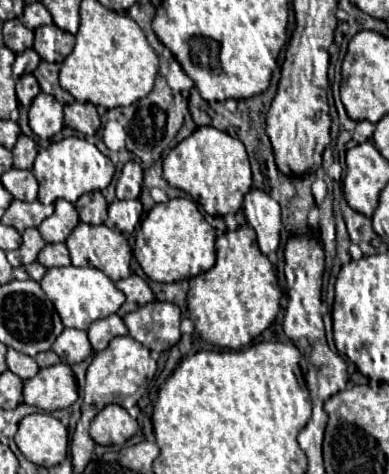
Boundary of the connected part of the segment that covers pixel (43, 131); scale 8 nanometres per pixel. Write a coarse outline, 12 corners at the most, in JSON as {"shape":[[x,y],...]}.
{"shape":[[40,93],[28,113],[30,129],[52,139],[64,127],[62,105]]}

